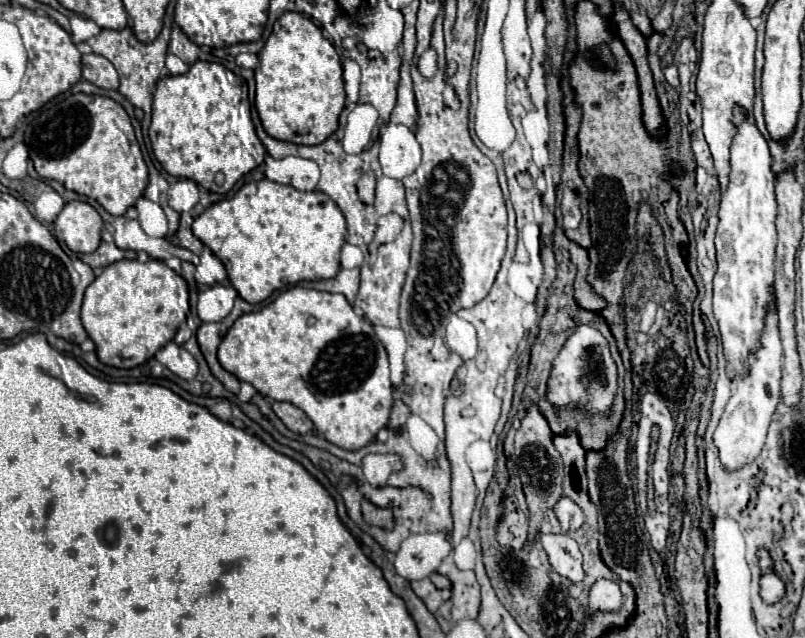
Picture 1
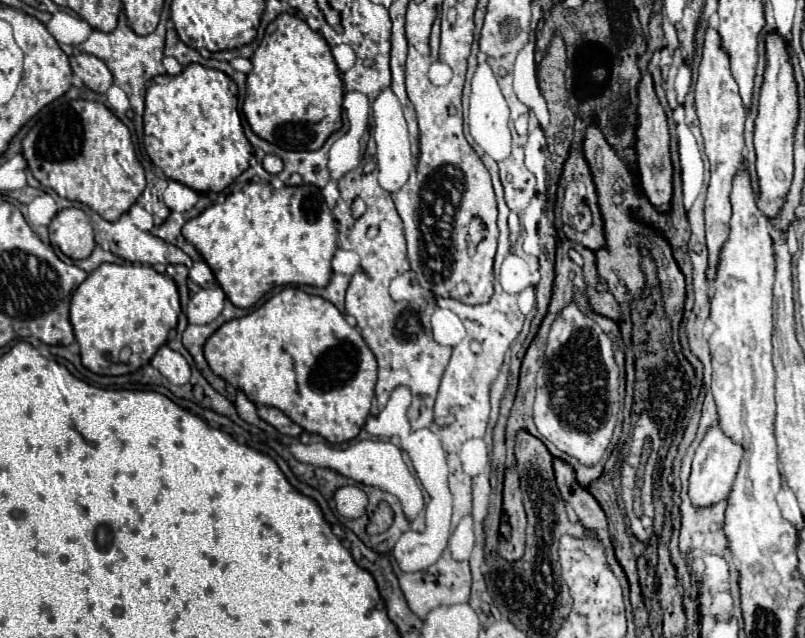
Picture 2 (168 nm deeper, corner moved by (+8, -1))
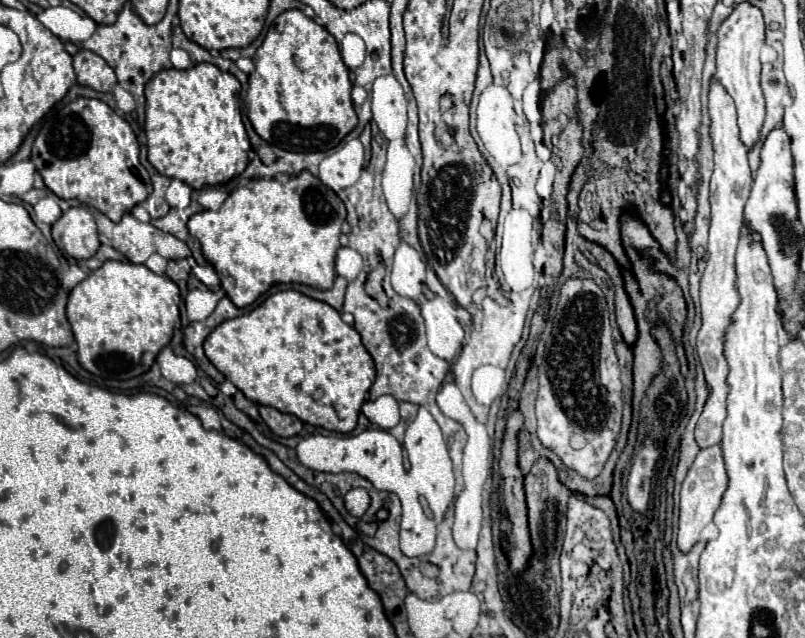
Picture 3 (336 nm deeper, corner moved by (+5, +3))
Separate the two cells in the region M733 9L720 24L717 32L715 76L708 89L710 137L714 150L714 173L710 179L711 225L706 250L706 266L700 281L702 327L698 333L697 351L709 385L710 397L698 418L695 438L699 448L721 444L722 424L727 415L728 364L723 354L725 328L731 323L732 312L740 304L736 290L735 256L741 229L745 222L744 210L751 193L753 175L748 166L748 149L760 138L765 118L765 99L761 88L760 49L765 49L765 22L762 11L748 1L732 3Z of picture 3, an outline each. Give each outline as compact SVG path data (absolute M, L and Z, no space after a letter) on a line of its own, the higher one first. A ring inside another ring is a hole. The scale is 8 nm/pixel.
M748 1L732 3L733 9L720 24L717 32L715 54L715 76L726 87L735 101L738 114L740 139L747 149L752 148L760 138L760 130L765 118L765 99L761 88L760 49L765 49L765 22L762 11Z
M713 76L708 89L708 114L710 114L710 137L714 150L714 173L710 179L711 225L706 250L706 266L700 281L700 304L702 327L698 333L697 351L709 385L710 397L704 404L698 418L695 438L699 448L721 444L722 424L727 415L728 364L723 354L725 328L731 323L732 312L740 304L736 290L735 256L739 245L741 229L745 222L744 210L751 193L753 175L748 166L748 149L740 139L738 114L734 99L718 76Z

